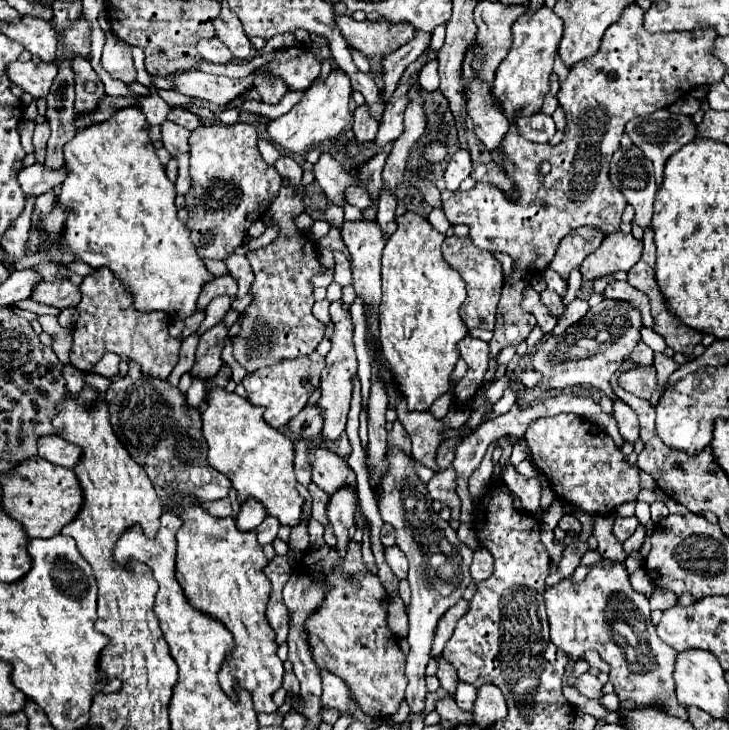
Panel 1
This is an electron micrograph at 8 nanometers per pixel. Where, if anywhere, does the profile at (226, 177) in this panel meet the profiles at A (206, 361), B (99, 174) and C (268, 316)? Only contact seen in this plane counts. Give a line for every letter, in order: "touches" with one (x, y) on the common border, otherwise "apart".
A: apart
B: touches (192, 242)
C: touches (271, 202)

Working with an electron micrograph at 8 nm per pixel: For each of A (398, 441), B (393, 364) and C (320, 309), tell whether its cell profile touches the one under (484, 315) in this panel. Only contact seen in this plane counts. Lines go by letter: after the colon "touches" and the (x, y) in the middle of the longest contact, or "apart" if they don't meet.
A: apart
B: touches (462, 280)
C: apart

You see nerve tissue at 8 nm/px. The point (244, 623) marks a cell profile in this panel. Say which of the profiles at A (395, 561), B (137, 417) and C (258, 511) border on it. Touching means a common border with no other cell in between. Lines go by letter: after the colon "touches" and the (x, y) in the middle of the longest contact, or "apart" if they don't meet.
A: apart
B: touches (184, 497)
C: touches (241, 530)

